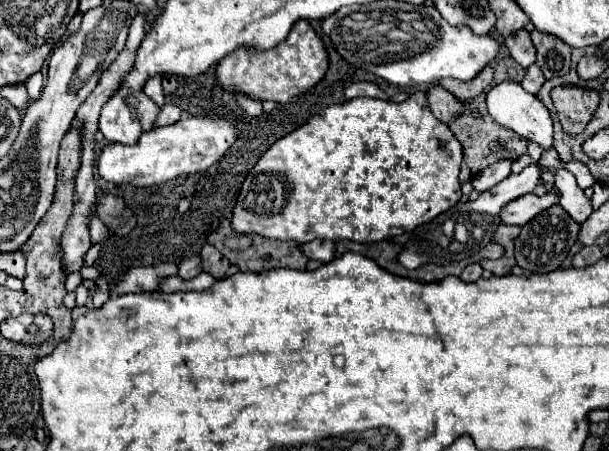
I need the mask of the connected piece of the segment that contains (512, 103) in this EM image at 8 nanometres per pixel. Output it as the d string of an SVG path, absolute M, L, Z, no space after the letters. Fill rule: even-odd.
M503 81L487 93L487 111L489 115L503 127L519 133L525 139L539 143L543 149L553 145L553 121L549 117L549 109L533 95L529 95L517 81ZM541 123L541 127L537 127Z

